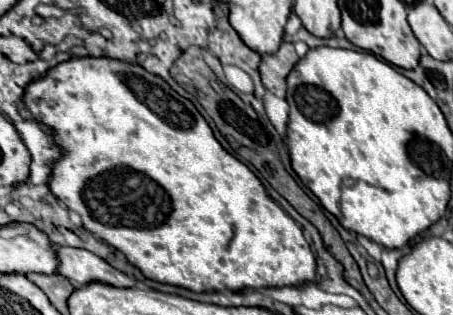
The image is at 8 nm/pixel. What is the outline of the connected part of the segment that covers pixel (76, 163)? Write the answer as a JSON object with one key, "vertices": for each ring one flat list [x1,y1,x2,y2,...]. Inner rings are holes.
{"vertices":[[71,58,67,62,61,62,59,66,51,68,43,78,33,80,25,88,23,96,25,106,33,112,33,116,53,130,55,142,63,148,63,158,55,162,49,188,51,192,69,208,75,210,83,218,83,226,97,234,101,240,105,240,109,246,121,250,131,264,135,264,147,278,171,286,181,286,193,292,215,292,224,289,243,290,259,288,283,288,283,286,299,286,299,284,315,284,317,282,317,262,313,252,309,250,309,242,303,236,303,230,295,224,291,216,287,216,265,192,259,178,237,158,233,158,229,152,223,150,223,146,215,140,209,124,205,118,197,112,197,108,183,96,171,90,171,86,155,76,143,70,137,64,127,64,113,58]]}

